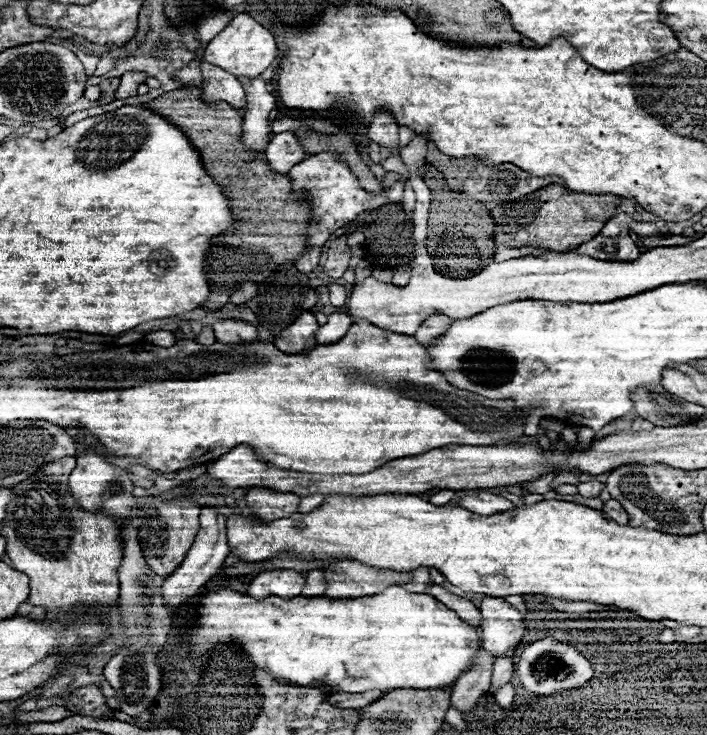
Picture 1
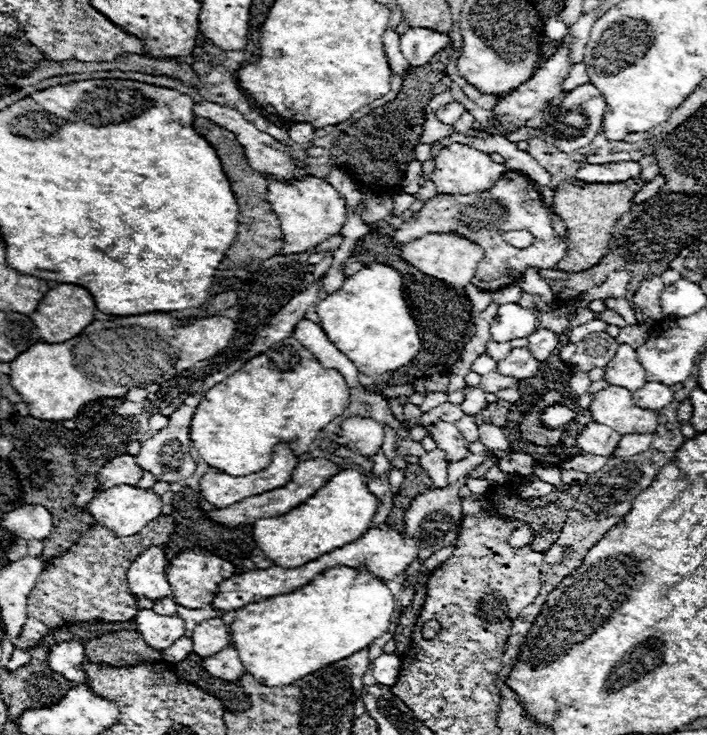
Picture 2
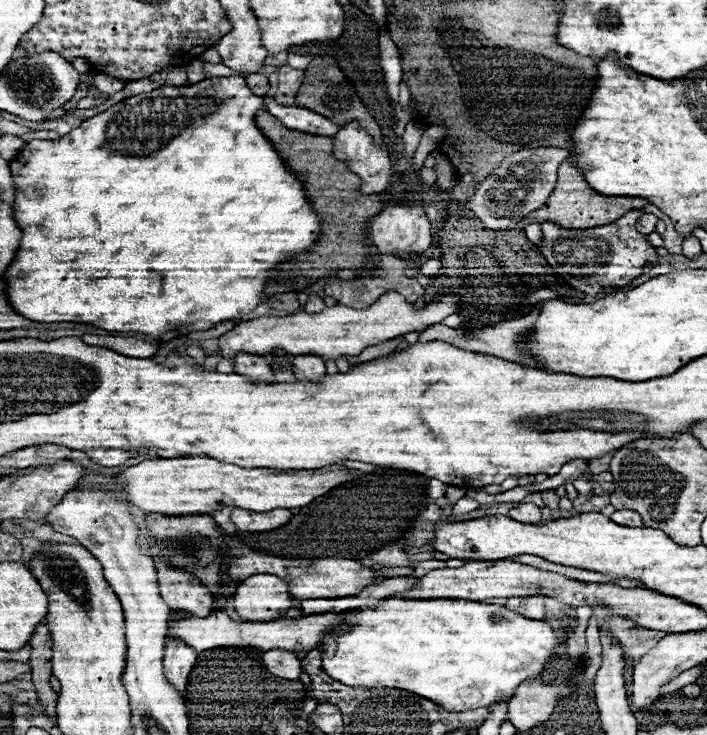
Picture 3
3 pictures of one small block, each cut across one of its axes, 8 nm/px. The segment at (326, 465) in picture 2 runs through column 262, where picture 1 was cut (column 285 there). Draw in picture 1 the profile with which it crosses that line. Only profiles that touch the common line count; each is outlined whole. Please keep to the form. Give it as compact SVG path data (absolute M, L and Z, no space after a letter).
M250 488L246 494L246 502L250 512L264 522L272 522L278 518L288 518L298 510L300 496L292 492L274 492L268 488Z

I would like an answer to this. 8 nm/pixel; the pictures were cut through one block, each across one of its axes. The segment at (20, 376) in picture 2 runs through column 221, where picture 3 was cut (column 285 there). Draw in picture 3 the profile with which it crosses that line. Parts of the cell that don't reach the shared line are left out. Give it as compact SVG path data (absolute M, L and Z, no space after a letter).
M386 292L384 296L380 296L376 304L372 304L366 310L352 310L348 306L332 306L332 308L324 308L324 312L316 316L308 312L298 312L298 314L284 316L284 318L262 316L256 320L240 322L230 332L220 336L218 352L222 358L230 358L230 360L234 360L238 352L266 356L278 348L282 348L284 352L292 356L312 354L312 356L320 356L322 360L338 360L340 356L358 356L368 346L392 340L408 332L424 330L430 324L442 322L446 316L458 310L458 304L460 304L458 296L442 296L438 300L428 302L426 308L416 310L398 292Z

